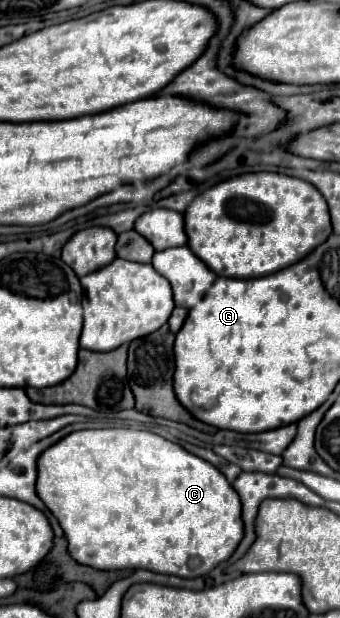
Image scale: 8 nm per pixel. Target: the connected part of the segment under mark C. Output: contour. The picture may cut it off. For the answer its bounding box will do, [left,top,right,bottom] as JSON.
[37,429,245,579]

